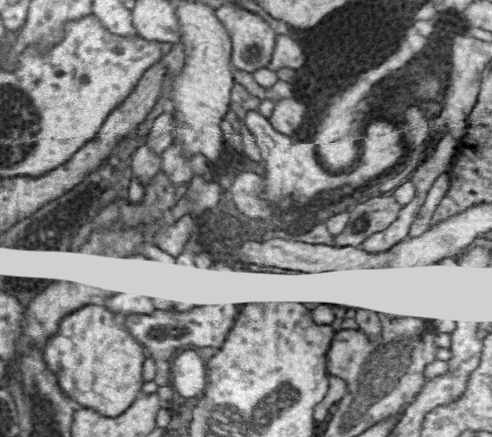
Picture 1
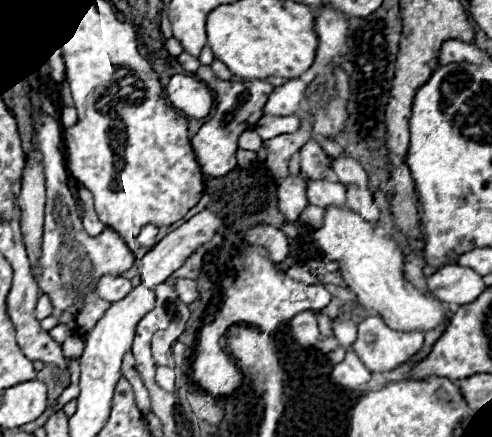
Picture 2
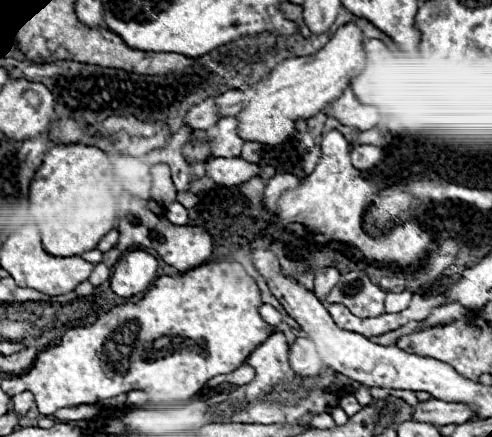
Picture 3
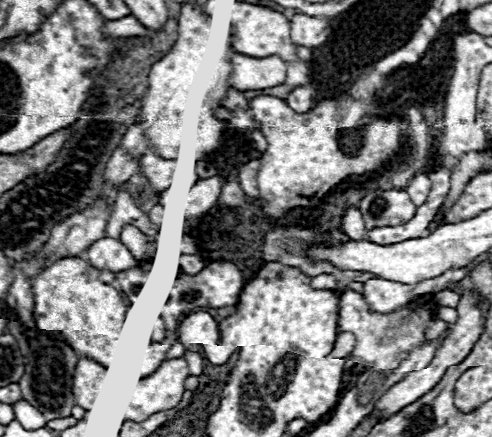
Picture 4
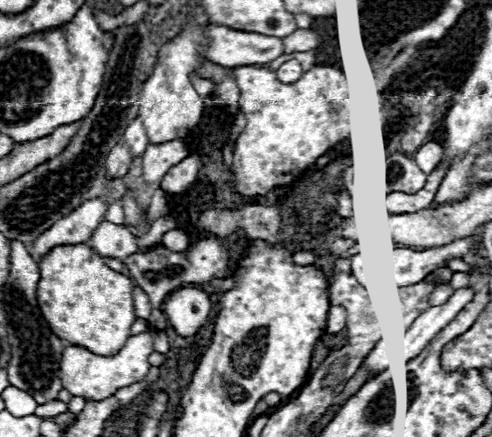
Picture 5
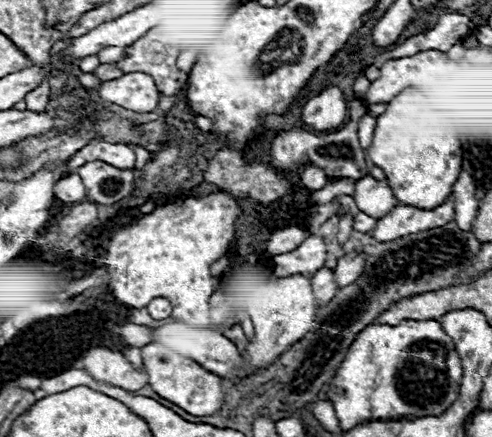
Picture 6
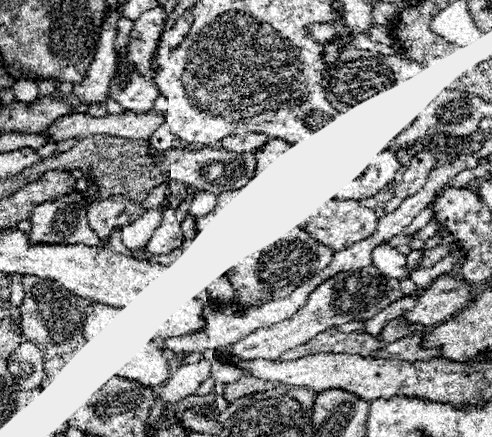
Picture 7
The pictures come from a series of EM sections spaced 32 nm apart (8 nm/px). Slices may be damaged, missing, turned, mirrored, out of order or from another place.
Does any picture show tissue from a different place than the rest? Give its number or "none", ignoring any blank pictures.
7

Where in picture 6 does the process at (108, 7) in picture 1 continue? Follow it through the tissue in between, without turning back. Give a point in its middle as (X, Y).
(289, 430)

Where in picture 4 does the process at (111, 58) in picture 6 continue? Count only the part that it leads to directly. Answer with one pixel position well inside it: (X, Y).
(439, 329)

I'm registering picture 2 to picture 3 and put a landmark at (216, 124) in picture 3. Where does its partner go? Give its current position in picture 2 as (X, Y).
(338, 179)

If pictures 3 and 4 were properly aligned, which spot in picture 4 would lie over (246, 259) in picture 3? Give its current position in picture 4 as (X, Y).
(274, 254)

